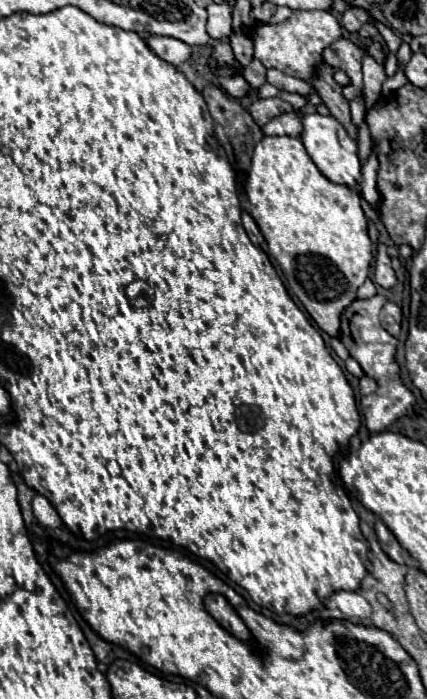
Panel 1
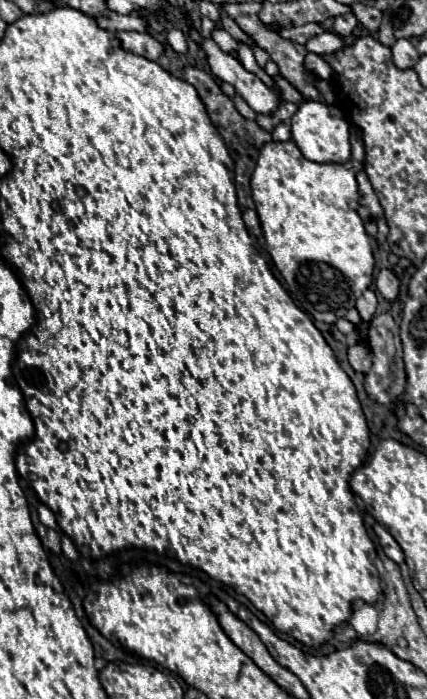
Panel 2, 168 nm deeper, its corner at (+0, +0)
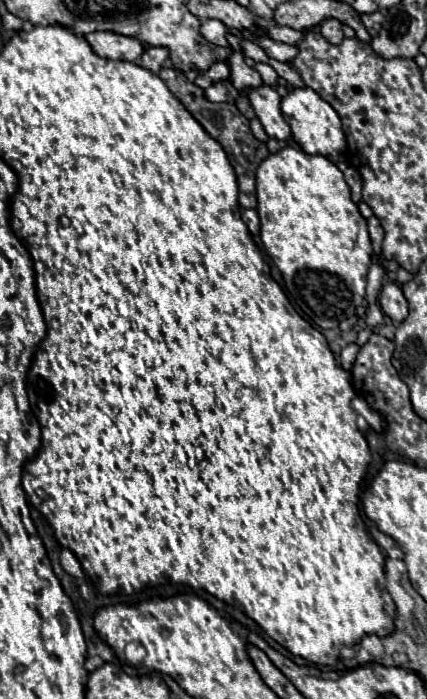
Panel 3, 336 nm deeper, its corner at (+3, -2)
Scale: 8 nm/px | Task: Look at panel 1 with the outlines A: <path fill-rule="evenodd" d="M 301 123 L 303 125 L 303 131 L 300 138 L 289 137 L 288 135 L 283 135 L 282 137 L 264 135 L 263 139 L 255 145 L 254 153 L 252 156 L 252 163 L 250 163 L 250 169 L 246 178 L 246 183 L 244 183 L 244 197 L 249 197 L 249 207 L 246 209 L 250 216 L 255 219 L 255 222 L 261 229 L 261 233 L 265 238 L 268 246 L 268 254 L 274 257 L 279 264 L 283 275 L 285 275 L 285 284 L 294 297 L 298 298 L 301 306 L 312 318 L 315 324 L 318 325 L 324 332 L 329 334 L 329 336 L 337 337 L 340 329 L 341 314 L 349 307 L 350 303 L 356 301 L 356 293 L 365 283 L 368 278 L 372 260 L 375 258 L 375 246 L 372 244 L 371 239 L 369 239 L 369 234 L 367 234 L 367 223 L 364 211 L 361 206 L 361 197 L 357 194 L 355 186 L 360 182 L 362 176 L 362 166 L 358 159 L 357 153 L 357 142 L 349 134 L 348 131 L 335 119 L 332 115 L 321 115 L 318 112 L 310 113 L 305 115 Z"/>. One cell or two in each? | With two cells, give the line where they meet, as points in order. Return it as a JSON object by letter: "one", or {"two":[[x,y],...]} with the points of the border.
{"A":{"two":[[300,138],[299,140],[312,162],[328,178],[337,183],[346,184],[353,190]]}}

